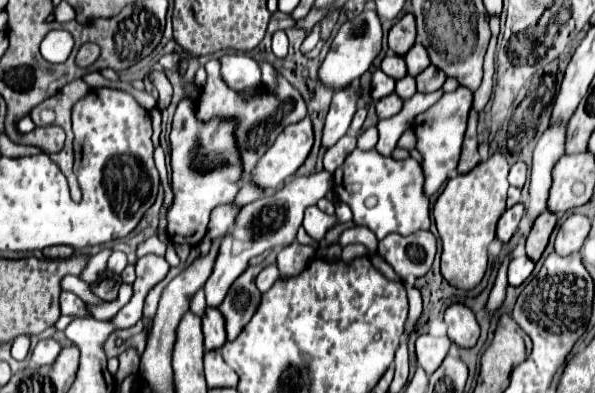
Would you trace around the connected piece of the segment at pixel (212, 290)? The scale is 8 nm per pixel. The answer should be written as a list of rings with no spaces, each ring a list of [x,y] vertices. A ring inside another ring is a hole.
[[[328,170],[312,172],[308,176],[294,176],[272,196],[266,194],[266,196],[246,204],[238,212],[232,230],[222,238],[220,250],[218,250],[218,256],[214,262],[214,270],[204,284],[208,306],[218,306],[224,300],[228,288],[248,268],[248,262],[250,262],[250,258],[254,258],[254,254],[262,254],[276,246],[292,244],[296,240],[296,232],[302,224],[304,210],[308,206],[314,206],[320,198],[324,198],[326,192],[330,190],[330,186],[332,186],[332,174]]]

